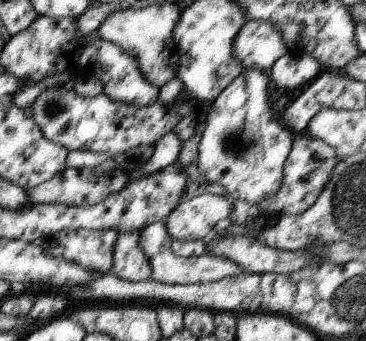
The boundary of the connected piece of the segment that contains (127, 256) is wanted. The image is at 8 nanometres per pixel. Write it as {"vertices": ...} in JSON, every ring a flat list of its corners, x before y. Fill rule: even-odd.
{"vertices":[[138,231,117,233,117,239,113,243,113,263,108,272,119,279,138,282,152,277,150,264,137,245,137,237]]}

